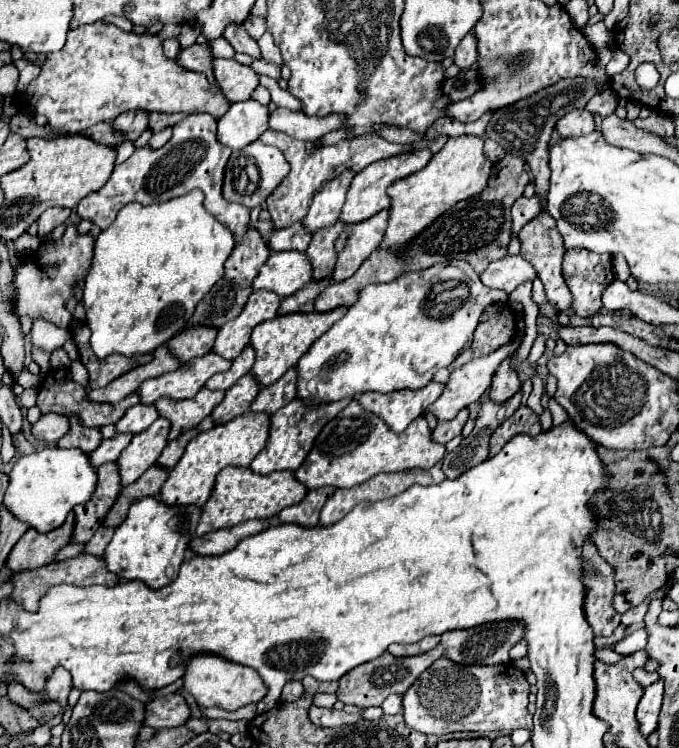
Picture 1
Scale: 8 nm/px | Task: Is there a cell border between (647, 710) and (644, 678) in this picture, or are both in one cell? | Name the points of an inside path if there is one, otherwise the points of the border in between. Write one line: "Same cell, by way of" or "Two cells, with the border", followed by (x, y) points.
Two cells, with the border (644, 689), (647, 688), (647, 686), (653, 684), (653, 682), (657, 682), (657, 680), (659, 680), (660, 677)

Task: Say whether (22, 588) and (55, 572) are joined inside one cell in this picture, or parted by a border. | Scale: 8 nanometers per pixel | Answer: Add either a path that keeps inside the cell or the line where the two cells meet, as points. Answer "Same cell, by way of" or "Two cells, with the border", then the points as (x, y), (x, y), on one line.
Same cell, by way of (38, 587)

